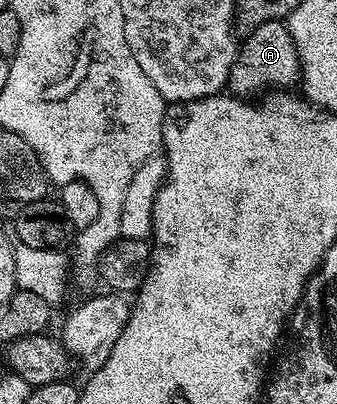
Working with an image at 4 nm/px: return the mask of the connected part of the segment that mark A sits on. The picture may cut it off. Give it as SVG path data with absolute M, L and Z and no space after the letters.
M274 19L250 28L247 40L238 44L235 60L227 78L226 90L237 99L254 100L272 89L291 89L300 82L297 45L289 33L286 22Z

